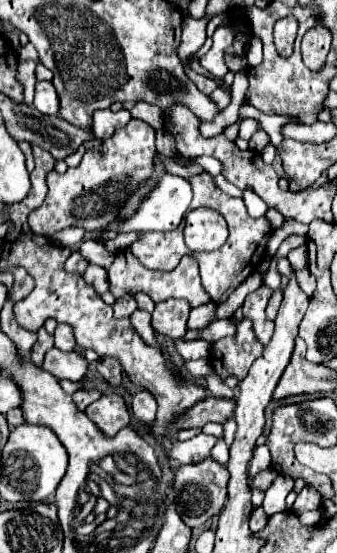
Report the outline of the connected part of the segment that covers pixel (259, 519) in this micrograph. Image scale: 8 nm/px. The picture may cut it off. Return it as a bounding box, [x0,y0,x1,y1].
[250,508,268,532]

